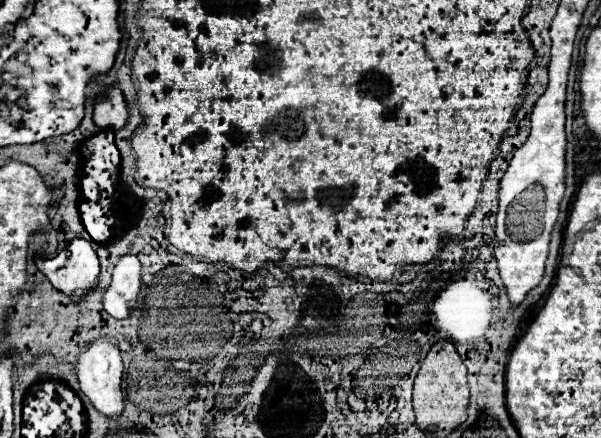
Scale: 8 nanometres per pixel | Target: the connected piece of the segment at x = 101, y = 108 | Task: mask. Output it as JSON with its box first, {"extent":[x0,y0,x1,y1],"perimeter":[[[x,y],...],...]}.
{"extent":[94,89,128,131],"perimeter":[[[110,89],[108,95],[94,105],[94,123],[98,129],[118,131],[128,121],[128,107],[120,89]]]}

